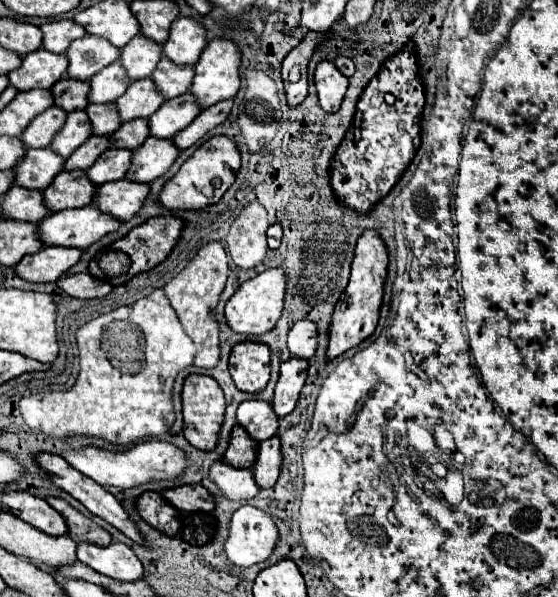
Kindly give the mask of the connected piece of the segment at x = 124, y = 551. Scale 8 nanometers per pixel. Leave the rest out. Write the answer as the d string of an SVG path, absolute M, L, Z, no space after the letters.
M81 541L77 543L77 559L87 563L91 569L119 581L135 581L143 575L143 565L137 555L127 545L115 541L107 547Z

